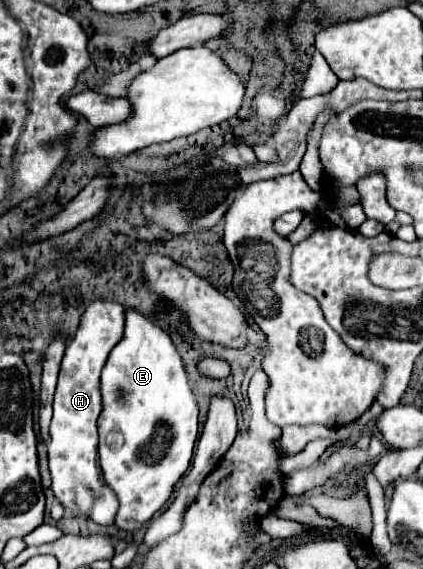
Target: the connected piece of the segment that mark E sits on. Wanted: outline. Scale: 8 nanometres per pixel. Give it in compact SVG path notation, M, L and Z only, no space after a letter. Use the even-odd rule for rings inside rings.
M127 309L127 329L121 343L111 351L103 375L101 375L101 393L103 393L103 413L99 417L99 461L103 469L105 483L117 493L119 497L119 513L115 525L125 531L141 529L171 497L175 483L187 473L193 447L199 435L199 409L195 397L191 393L191 385L187 381L187 373L181 363L181 355L177 353L171 337L151 323L147 317ZM167 423L173 431L173 439L169 443L167 453L161 461L145 463L139 459L139 453L145 449L147 443L153 441L155 427Z

